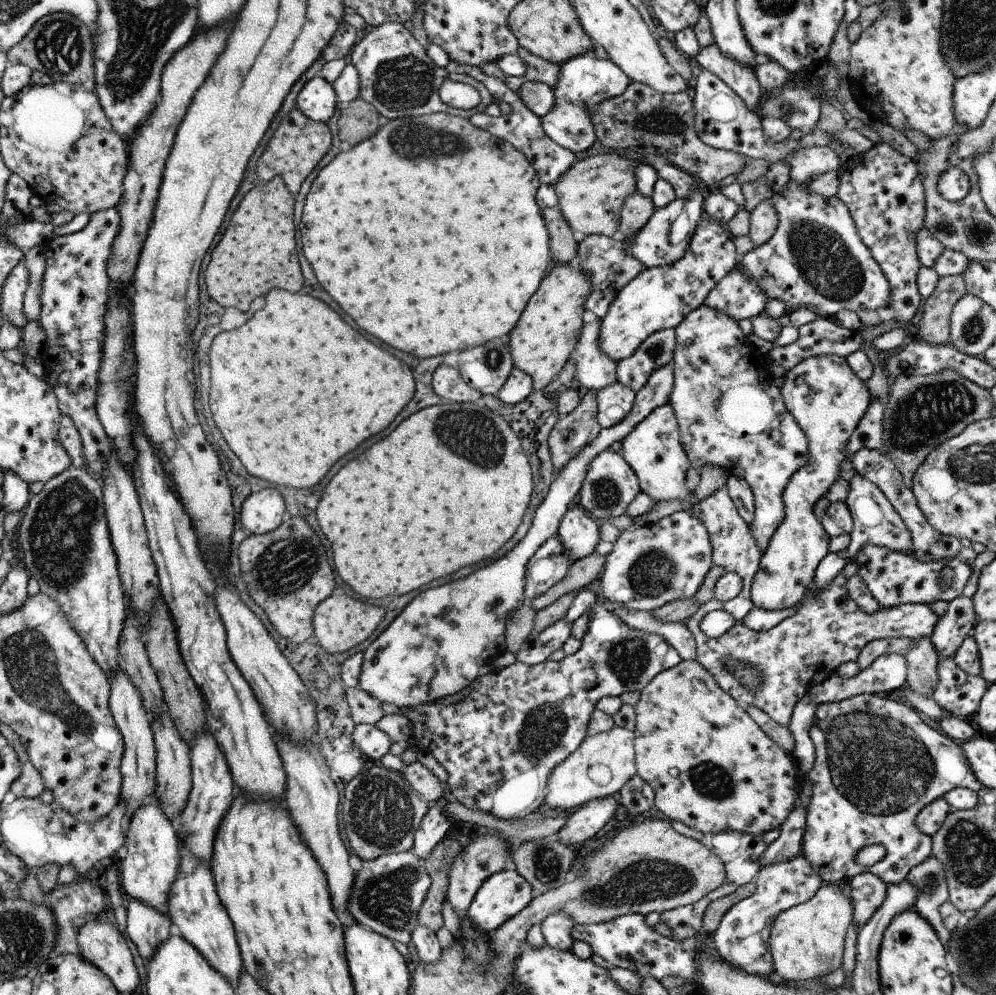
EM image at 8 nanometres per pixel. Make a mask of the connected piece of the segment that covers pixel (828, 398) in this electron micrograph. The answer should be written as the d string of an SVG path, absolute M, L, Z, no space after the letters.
M818 355L800 361L786 371L783 379L780 389L783 401L804 431L809 453L807 463L790 477L784 487L784 518L763 552L751 584L753 606L766 610L784 610L798 605L812 584L815 570L829 553L831 537L824 530L821 519L814 514L814 507L840 478L840 463L849 459L848 439L872 398L865 382L856 376L846 358L838 355Z

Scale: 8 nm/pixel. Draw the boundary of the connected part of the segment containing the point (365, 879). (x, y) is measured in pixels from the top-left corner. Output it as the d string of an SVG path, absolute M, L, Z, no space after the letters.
M411 850L382 855L376 860L362 860L362 871L355 873L349 914L360 925L406 945L418 925L417 914L431 886L432 880L425 867L425 859L419 859Z

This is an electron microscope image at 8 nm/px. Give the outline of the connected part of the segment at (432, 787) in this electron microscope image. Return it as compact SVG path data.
M416 761L408 765L402 774L406 780L412 785L416 792L420 793L428 803L435 803L444 796L444 788L442 781L420 761Z

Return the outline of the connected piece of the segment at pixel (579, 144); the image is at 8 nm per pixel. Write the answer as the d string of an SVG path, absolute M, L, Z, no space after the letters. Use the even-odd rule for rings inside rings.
M594 50L585 52L574 59L559 65L559 75L553 86L555 101L552 110L542 118L544 132L557 144L566 150L584 152L596 140L594 125L591 118L596 107L605 100L624 94L631 84L631 79L613 61L598 59Z

